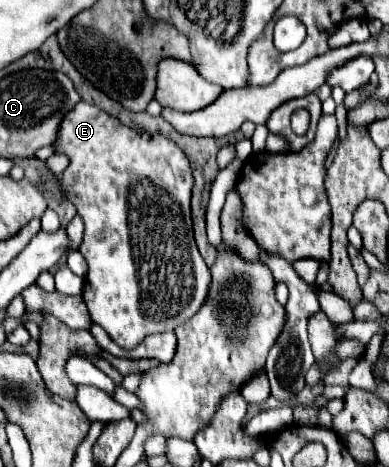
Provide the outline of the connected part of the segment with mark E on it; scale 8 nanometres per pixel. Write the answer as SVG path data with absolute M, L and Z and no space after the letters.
M80 101L62 121L60 125L60 137L56 139L56 151L66 153L70 157L70 165L68 169L62 173L62 185L68 193L68 199L74 203L78 215L84 221L84 241L80 245L80 253L84 255L86 263L88 263L88 273L86 273L86 283L84 283L84 303L90 311L90 317L94 323L102 325L106 329L106 333L110 335L110 339L122 347L122 349L134 349L136 345L140 345L140 341L144 341L144 337L154 335L154 333L164 333L164 331L174 331L178 325L182 325L184 321L188 321L204 303L206 295L208 295L208 285L210 285L210 269L204 263L198 247L196 247L196 239L194 239L194 231L192 231L192 211L190 211L190 197L192 197L192 187L194 187L194 177L192 177L192 167L188 161L188 155L166 135L162 133L154 133L150 135L148 131L140 131L140 129L132 129L122 125L116 117L104 113L102 109L88 105L86 101Z

